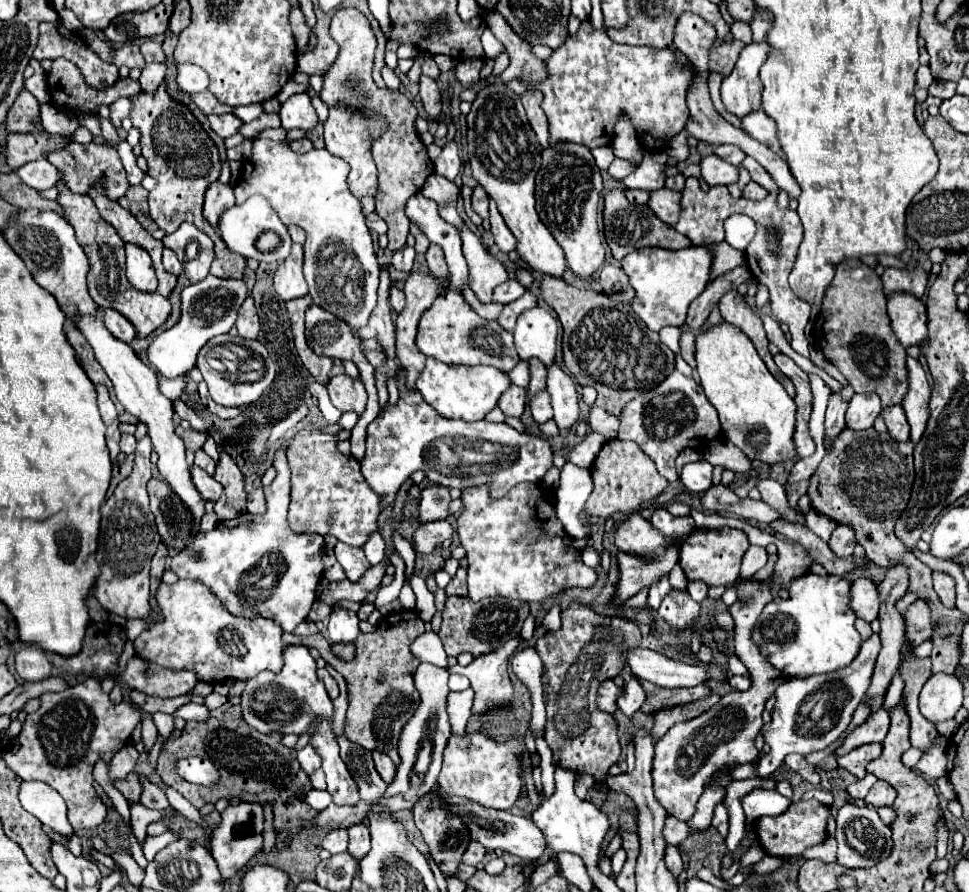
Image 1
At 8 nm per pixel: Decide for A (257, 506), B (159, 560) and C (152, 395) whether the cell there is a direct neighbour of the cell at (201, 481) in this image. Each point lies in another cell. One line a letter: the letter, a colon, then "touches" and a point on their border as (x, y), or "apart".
A: apart
B: apart
C: touches (195, 486)

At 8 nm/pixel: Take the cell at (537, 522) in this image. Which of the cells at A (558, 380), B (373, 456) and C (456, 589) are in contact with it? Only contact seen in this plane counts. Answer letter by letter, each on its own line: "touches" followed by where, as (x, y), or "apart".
A: apart
B: touches (502, 495)
C: touches (466, 583)

